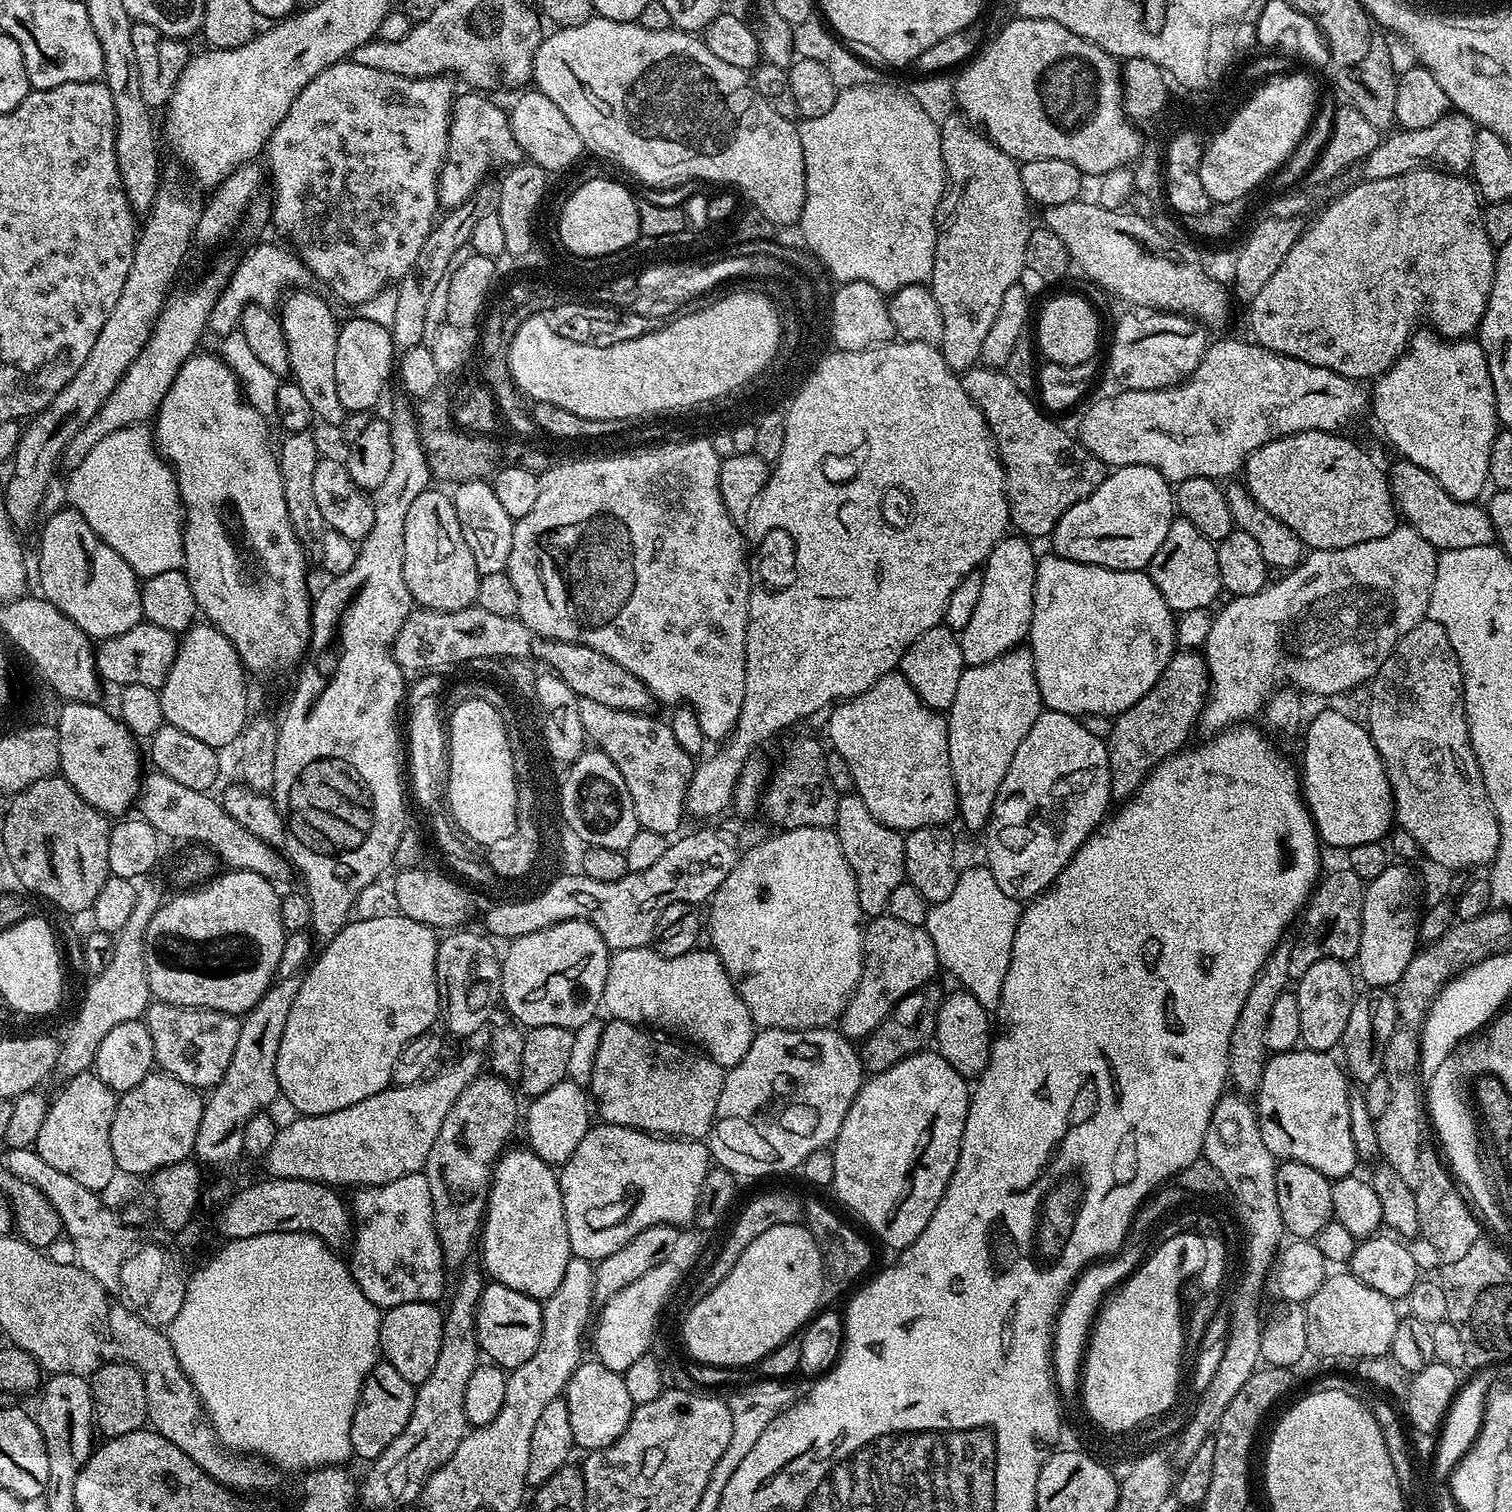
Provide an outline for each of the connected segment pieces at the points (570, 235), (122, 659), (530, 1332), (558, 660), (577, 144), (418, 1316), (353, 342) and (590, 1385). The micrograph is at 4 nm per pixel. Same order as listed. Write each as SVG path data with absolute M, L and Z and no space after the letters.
M588 180L569 194L560 212L558 240L582 254L602 254L612 248L623 253L635 240L641 239L637 203L631 190L616 180Z
M141 622L126 630L126 634L99 641L95 649L96 670L101 681L108 683L109 680L115 686L150 686L159 690L174 662L177 647L177 633L164 630L162 626Z
M495 1282L485 1283L480 1305L476 1308L476 1337L481 1353L491 1363L511 1370L522 1366L538 1350L542 1338L542 1304L533 1296L510 1290Z
M561 640L535 641L532 652L544 664L549 664L551 671L574 690L580 698L590 698L590 702L600 702L603 706L613 707L616 711L647 713L654 701L648 692L648 687L639 680L630 670L626 670L618 662L606 658L606 654L598 654L590 650L590 646L571 644Z
M535 90L522 93L510 107L508 120L523 155L544 169L545 173L552 174L570 167L579 158L580 152L585 151L584 143L578 138L578 130L570 126L566 114L562 114L562 110L558 110L546 94Z
M406 1302L402 1306L387 1309L380 1318L380 1351L383 1359L414 1386L430 1378L442 1346L444 1312L436 1307L435 1303Z
M356 314L353 320L339 325L338 346L334 350L334 383L338 386L338 399L341 400L345 413L368 412L380 400L388 379L394 376L394 357L396 348L392 345L392 334L389 325L368 320L363 314Z
M581 1362L574 1370L563 1400L570 1410L570 1430L572 1442L585 1453L598 1452L608 1448L626 1430L634 1407L630 1394L626 1391L623 1375L598 1362Z

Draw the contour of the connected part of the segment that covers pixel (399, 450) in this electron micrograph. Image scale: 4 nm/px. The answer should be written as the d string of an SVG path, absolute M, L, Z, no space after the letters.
M410 407L396 408L390 415L390 446L394 446L394 458L390 462L390 474L386 474L382 486L374 493L375 516L374 526L370 534L359 541L356 561L364 572L396 568L398 562L404 562L404 547L406 546L406 514L410 506L417 500L418 494L429 491L434 477L427 462L427 456L417 443L417 413Z

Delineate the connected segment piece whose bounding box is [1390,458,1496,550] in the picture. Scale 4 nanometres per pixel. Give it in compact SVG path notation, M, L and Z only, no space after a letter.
M1403 458L1390 468L1392 499L1407 527L1413 528L1431 548L1437 550L1466 550L1470 546L1486 546L1496 538L1496 531L1487 511L1479 503L1462 504L1450 498L1440 483L1426 470L1414 466L1414 462Z

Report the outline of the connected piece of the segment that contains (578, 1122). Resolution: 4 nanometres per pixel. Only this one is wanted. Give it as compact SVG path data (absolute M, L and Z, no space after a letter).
M569 1079L558 1082L558 1086L550 1086L546 1094L535 1097L528 1108L528 1141L527 1147L542 1158L547 1164L563 1166L578 1150L578 1142L587 1134L590 1121L590 1096L583 1087Z

